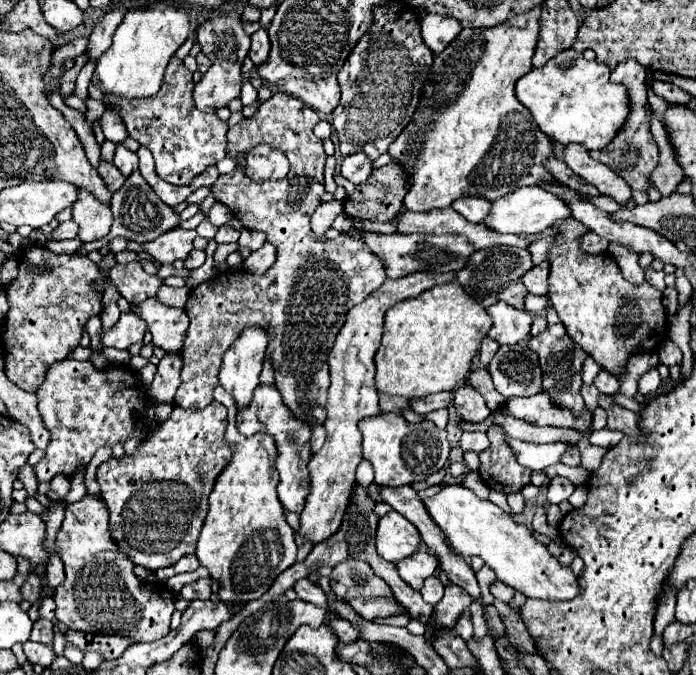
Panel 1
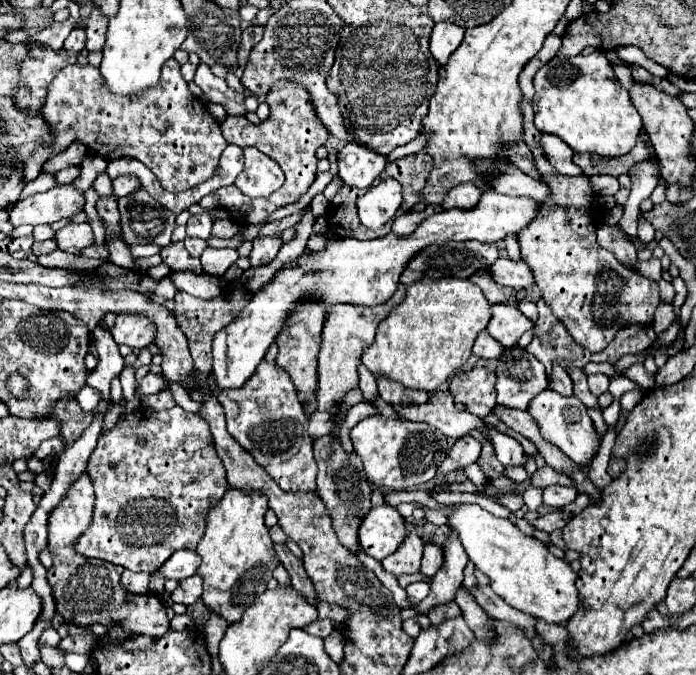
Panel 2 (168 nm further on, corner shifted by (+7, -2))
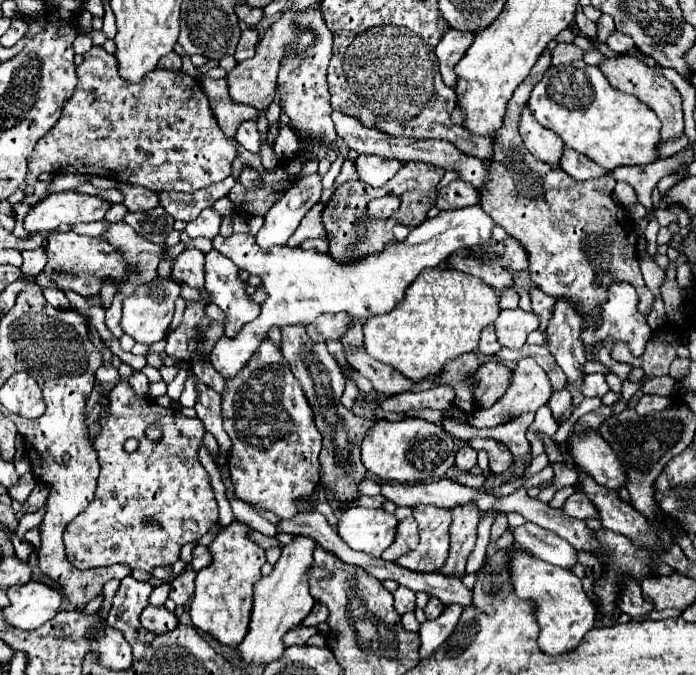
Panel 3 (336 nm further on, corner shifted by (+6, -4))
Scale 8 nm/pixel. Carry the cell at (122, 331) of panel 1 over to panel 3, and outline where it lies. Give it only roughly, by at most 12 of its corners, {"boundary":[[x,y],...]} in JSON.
{"boundary":[[154,279],[122,303],[136,343],[166,337],[180,285]]}

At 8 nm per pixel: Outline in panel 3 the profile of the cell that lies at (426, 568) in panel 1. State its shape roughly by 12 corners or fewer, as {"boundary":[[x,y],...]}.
{"boundary":[[414,519],[398,523],[392,547],[382,559],[396,561],[418,545]]}

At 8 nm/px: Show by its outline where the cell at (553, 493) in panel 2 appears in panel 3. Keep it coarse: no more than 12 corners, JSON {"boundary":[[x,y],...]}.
{"boundary":[[574,491],[560,507],[576,519],[598,517],[584,493]]}

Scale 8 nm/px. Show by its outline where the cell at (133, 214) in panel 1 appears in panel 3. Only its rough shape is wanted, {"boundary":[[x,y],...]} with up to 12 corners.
{"boundary":[[164,207],[128,211],[124,221],[164,247],[174,217]]}

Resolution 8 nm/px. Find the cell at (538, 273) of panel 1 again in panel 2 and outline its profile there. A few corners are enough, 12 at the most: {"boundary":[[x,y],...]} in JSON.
{"boundary":[[499,257],[487,271],[495,283],[529,289],[525,261]]}

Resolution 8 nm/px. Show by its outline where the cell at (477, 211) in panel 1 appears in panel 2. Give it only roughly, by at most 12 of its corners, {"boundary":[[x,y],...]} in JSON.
{"boundary":[[461,183],[445,195],[443,209],[473,209],[483,191]]}

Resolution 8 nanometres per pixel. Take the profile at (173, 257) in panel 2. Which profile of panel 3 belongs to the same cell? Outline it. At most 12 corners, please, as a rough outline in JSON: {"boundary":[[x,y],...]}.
{"boundary":[[184,249],[170,277],[190,287],[204,287],[204,253]]}

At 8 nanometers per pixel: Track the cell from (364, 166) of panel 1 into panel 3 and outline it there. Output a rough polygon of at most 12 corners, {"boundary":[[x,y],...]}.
{"boundary":[[358,155],[358,179],[382,187],[402,161]]}

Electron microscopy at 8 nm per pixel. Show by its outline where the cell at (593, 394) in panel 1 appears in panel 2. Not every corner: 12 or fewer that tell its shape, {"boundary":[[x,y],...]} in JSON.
{"boundary":[[555,363],[549,373],[549,389],[573,395],[567,371]]}

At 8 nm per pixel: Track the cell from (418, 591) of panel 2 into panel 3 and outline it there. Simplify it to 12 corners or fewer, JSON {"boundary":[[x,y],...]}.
{"boundary":[[408,587],[394,591],[400,615],[416,609],[416,593]]}

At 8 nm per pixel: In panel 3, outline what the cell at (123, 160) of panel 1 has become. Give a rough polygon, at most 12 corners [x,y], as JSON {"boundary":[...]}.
{"boundary":[[122,183],[128,211],[146,211],[158,205],[158,195],[146,187]]}

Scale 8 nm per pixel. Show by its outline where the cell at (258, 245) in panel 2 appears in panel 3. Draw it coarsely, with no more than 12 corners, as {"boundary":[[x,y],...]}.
{"boundary":[[318,173],[290,187],[264,217],[262,249],[288,243],[320,201]]}

